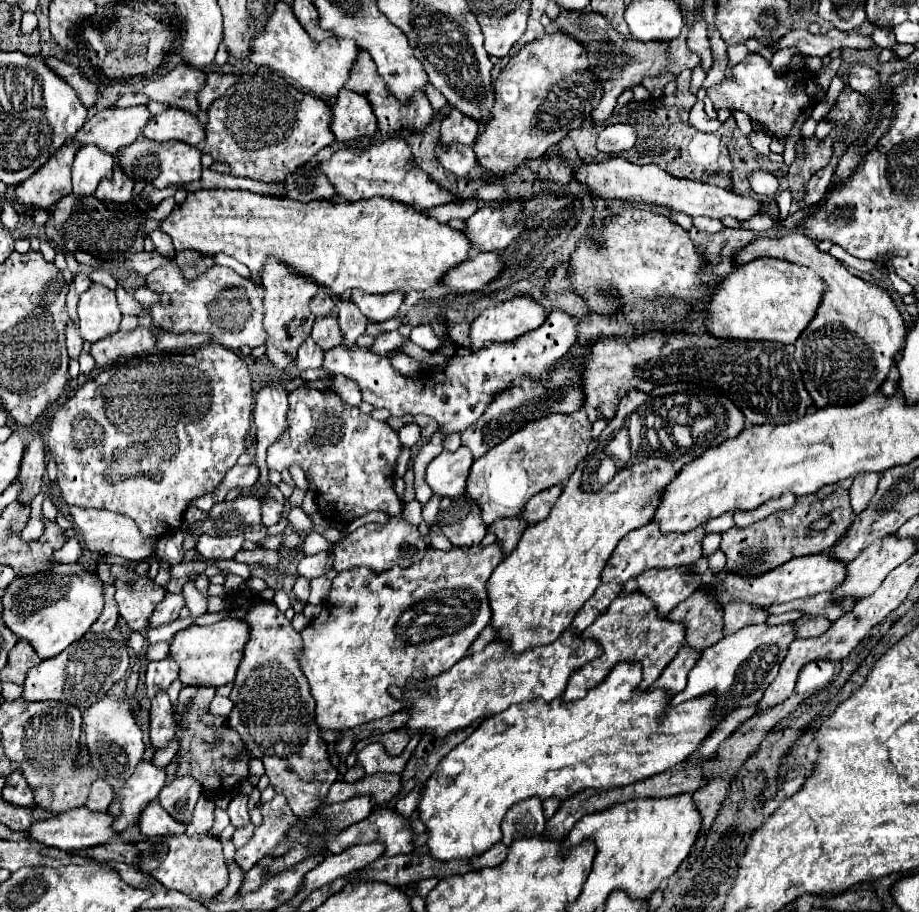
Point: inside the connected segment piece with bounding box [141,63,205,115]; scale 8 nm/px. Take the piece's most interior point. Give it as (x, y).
(179, 89)

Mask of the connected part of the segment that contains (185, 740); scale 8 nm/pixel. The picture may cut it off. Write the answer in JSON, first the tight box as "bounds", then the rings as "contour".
{"bounds":[173,687,251,799],"contour":[[[183,687],[179,699],[173,707],[175,717],[175,739],[179,743],[179,769],[175,777],[191,775],[201,783],[203,795],[211,799],[219,799],[229,795],[237,783],[249,777],[249,759],[251,753],[243,745],[241,737],[233,729],[225,717],[217,717],[209,713],[209,701],[215,697],[213,687]]]}

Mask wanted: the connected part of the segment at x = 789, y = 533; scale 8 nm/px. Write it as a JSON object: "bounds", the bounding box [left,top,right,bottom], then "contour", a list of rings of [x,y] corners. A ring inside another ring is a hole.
{"bounds":[721,489,851,575],"contour":[[[837,489],[831,497],[825,501],[817,499],[817,495],[803,495],[797,497],[795,507],[777,511],[745,529],[741,527],[731,527],[729,531],[721,533],[721,551],[727,555],[727,565],[725,569],[739,573],[739,575],[759,575],[769,569],[775,569],[783,565],[785,561],[801,555],[811,555],[811,553],[821,553],[829,549],[851,525],[851,505],[849,505],[849,491]],[[819,517],[831,517],[831,527],[823,533],[813,533],[809,531],[809,525],[817,521]]]}

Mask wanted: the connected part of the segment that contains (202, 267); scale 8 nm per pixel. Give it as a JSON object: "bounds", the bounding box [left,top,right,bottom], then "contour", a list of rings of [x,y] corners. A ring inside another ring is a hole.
{"bounds":[175,251,215,279],"contour":[[[181,251],[181,253],[177,253],[175,263],[183,269],[185,277],[189,277],[189,279],[201,275],[203,271],[207,271],[209,267],[215,265],[211,257],[203,257],[203,255],[197,253],[197,251]]]}

